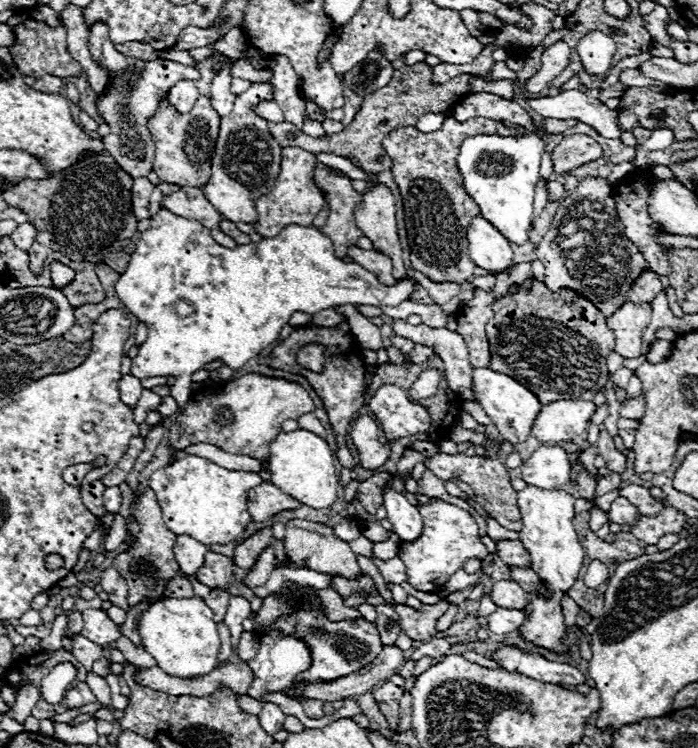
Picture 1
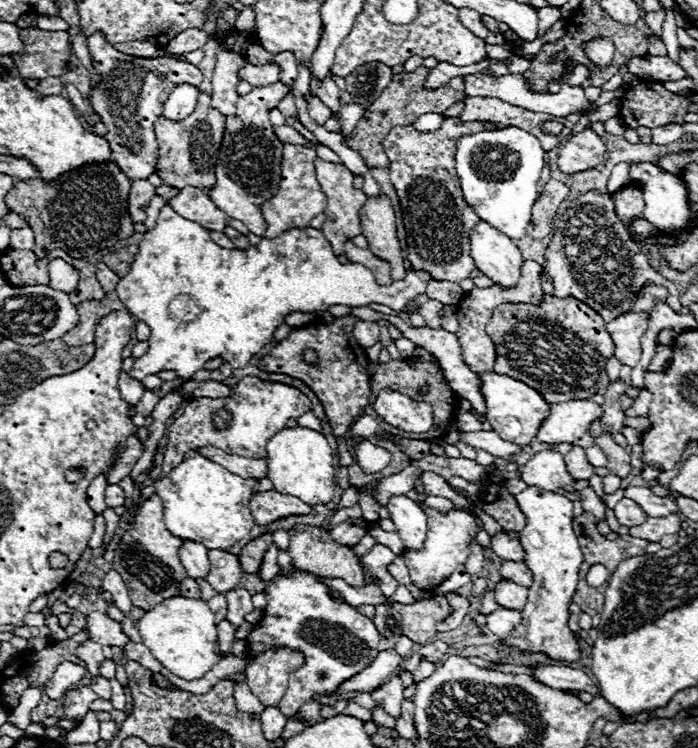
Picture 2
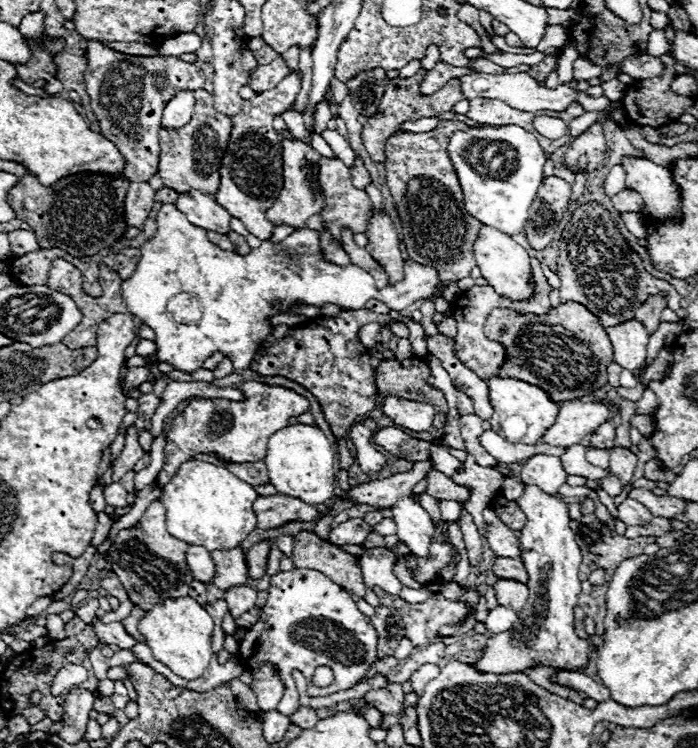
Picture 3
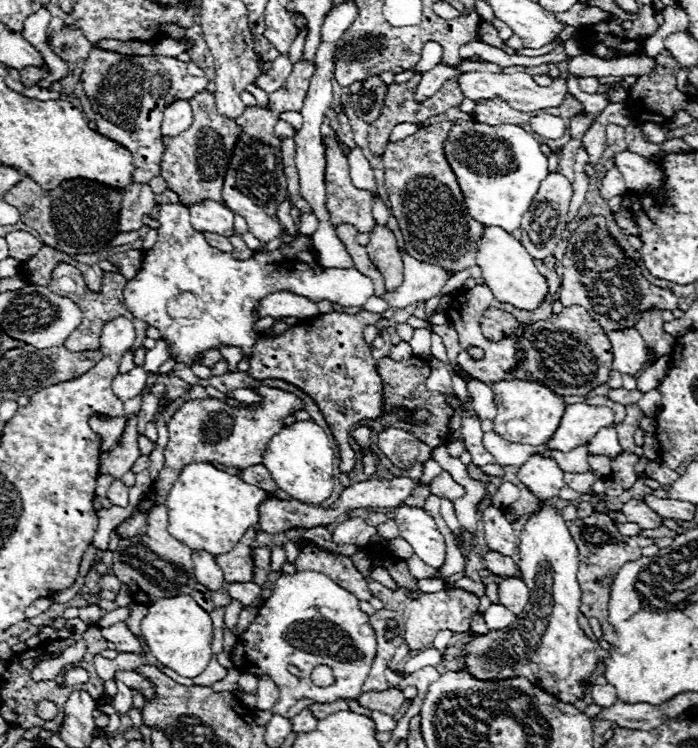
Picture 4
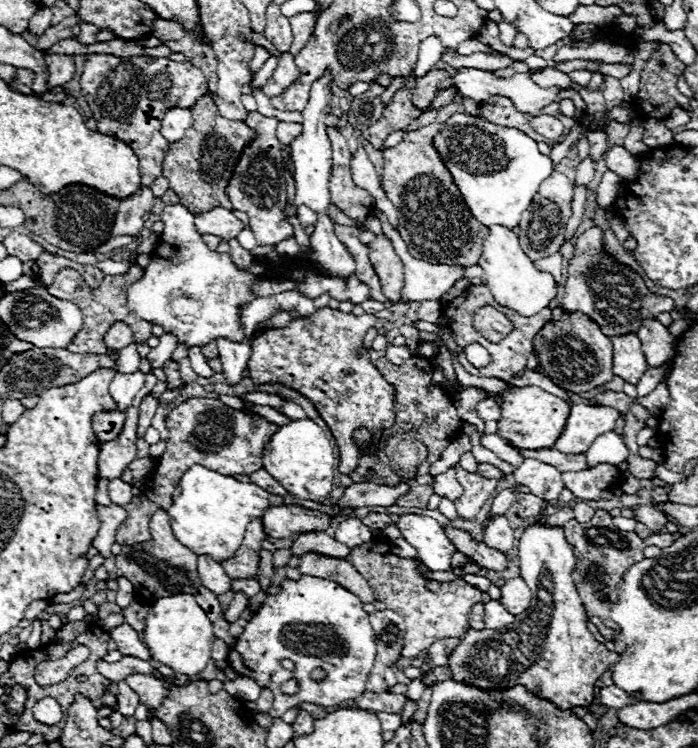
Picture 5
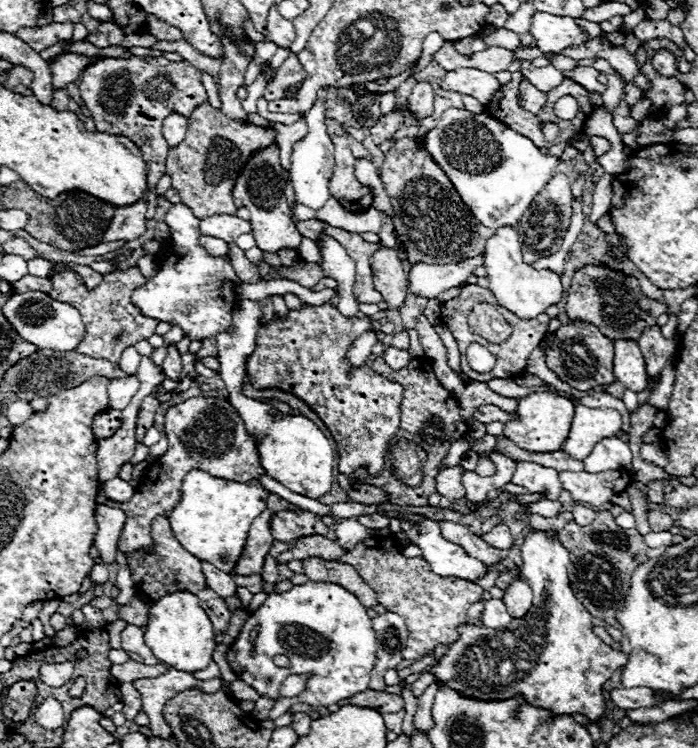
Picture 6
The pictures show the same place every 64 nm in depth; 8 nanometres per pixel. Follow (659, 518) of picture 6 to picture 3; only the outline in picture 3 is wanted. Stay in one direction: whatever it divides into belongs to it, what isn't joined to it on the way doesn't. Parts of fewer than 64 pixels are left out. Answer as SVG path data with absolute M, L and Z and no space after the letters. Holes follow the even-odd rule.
M626 498L620 506L618 506L618 518L622 522L626 522L628 526L642 526L642 524L650 524L650 520L654 518L652 512L642 506L640 502L632 500L632 498Z

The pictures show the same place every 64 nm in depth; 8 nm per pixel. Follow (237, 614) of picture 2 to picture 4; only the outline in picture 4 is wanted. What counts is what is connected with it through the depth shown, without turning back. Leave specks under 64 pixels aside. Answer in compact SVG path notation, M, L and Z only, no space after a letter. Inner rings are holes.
M234 582L234 584L228 584L226 590L228 590L228 594L232 598L240 600L248 608L258 598L258 594L260 594L262 588L256 582Z

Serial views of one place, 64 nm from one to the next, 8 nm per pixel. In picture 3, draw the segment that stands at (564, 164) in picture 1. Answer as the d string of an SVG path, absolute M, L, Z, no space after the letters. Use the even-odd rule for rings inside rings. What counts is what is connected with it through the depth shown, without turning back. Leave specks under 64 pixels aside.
M604 120L592 124L584 134L580 134L572 146L566 150L564 160L570 166L576 166L580 154L588 156L588 170L596 170L602 160L604 160L604 152L606 152L606 140L604 140L604 130L602 130Z

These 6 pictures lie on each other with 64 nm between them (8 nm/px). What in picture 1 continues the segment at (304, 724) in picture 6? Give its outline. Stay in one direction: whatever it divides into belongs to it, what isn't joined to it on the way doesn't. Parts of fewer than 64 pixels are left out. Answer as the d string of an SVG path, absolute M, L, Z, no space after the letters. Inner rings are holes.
M306 700L302 706L304 706L306 716L310 716L310 718L322 718L324 716L322 700Z

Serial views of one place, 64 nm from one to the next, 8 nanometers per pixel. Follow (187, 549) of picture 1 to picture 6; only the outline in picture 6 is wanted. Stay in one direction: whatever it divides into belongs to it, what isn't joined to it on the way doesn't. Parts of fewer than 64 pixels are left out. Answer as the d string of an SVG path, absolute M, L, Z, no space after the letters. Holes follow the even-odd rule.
M202 562L202 570L204 570L204 576L206 576L206 586L212 588L220 598L236 596L238 586L234 584L234 578L232 576L220 572L216 566L212 566L208 562Z

